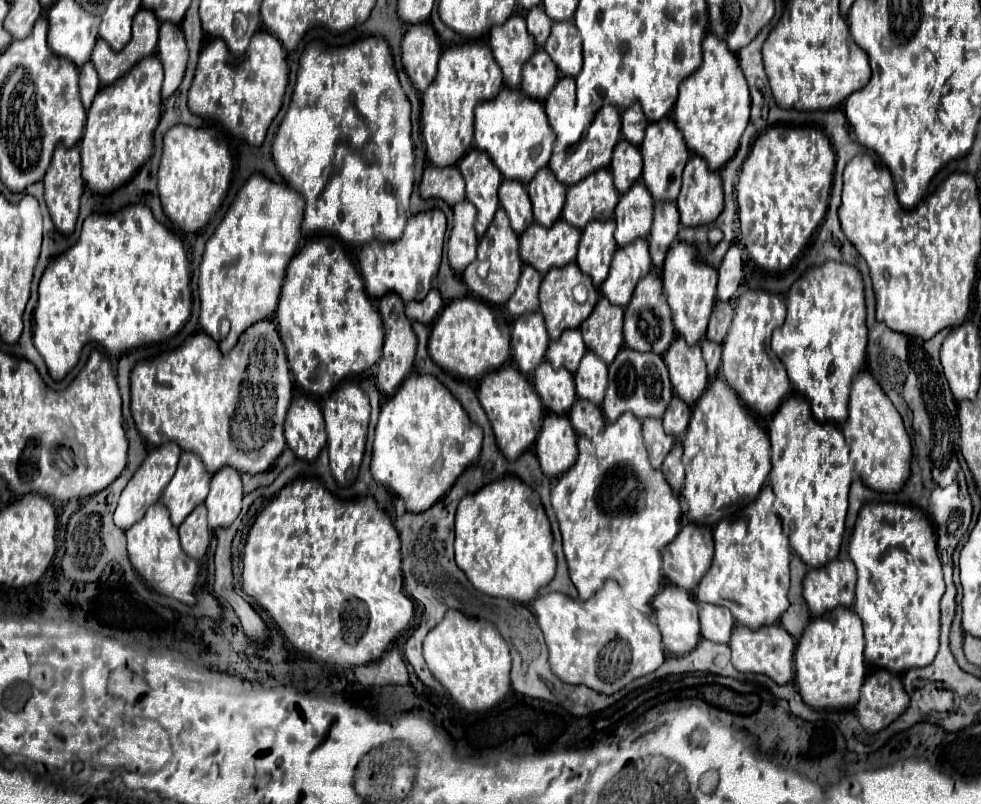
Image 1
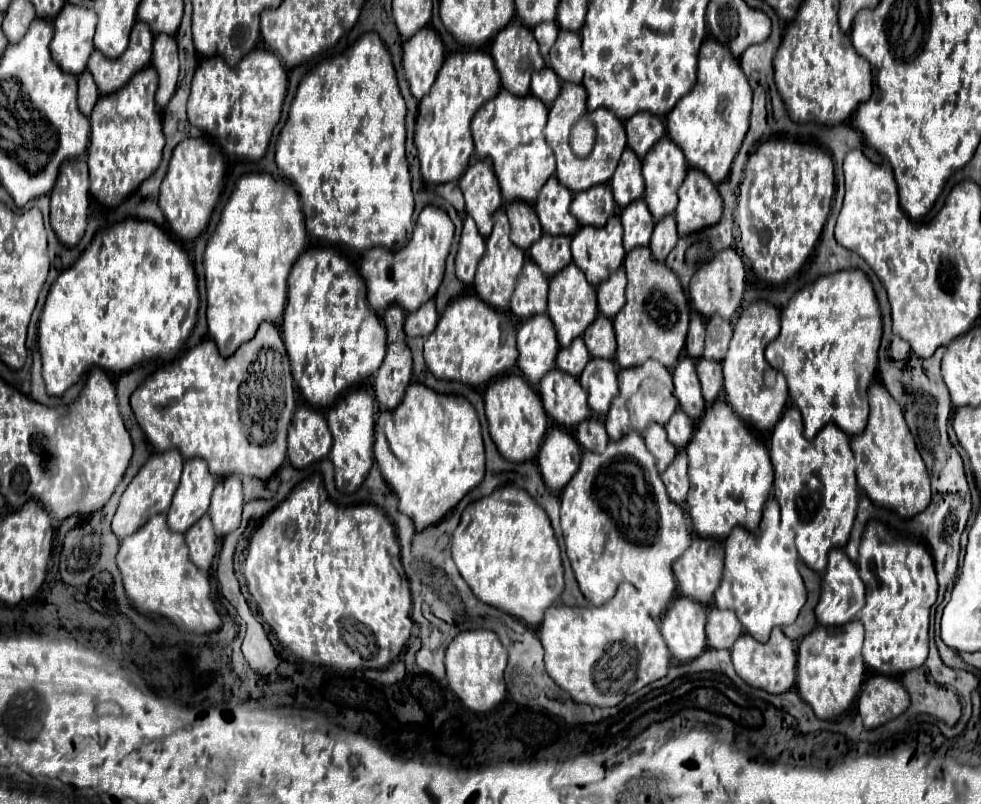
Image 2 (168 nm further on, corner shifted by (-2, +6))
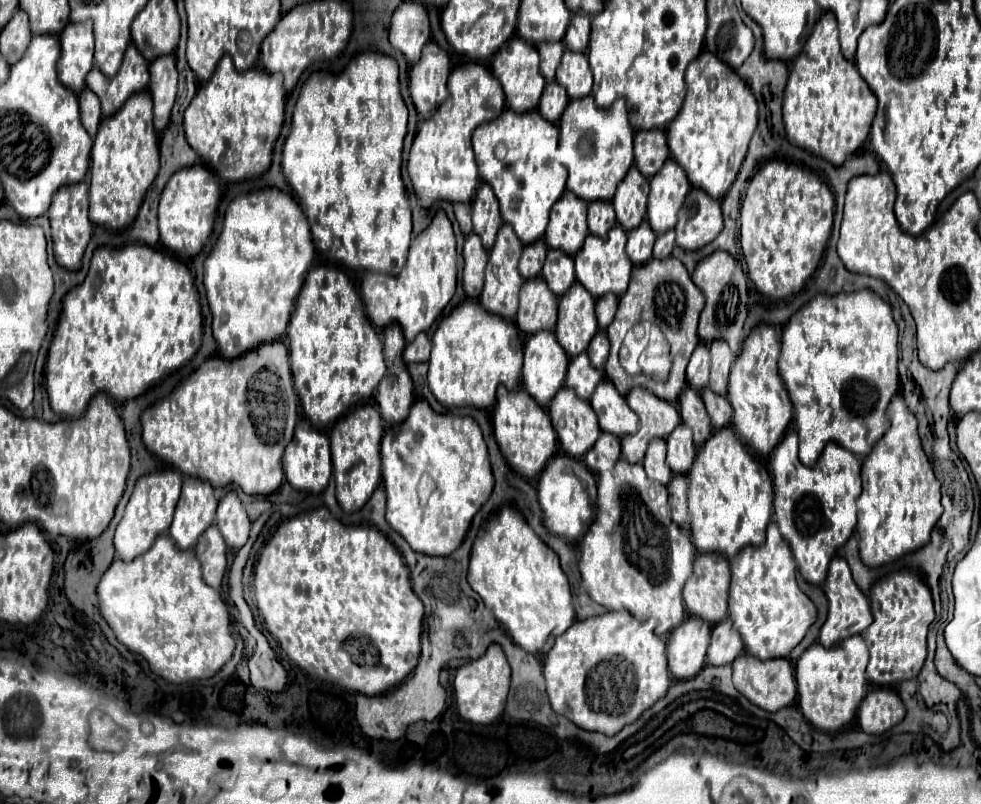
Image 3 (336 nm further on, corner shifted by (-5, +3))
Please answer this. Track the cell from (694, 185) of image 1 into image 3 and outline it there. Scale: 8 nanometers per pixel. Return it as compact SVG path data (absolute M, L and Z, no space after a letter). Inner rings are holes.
M692 189L680 209L676 223L676 245L686 251L696 251L718 237L722 231L720 201Z

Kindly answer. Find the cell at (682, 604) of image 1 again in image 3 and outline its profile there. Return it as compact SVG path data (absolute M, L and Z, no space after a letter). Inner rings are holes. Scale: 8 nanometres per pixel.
M696 617L686 619L672 631L668 639L668 671L678 681L692 679L704 669L710 631L712 625Z

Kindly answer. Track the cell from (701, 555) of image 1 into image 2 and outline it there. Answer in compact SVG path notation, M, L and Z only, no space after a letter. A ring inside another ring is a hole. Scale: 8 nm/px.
M695 536L681 560L673 564L679 592L701 604L713 600L717 582L723 570L723 544L721 540L701 540Z

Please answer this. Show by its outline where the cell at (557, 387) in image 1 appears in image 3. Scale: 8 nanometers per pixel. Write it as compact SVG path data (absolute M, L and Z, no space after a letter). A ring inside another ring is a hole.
M562 387L562 391L556 393L556 399L552 399L548 407L548 415L562 451L572 459L584 457L592 449L592 443L600 437L598 419L592 405L572 395L568 387Z

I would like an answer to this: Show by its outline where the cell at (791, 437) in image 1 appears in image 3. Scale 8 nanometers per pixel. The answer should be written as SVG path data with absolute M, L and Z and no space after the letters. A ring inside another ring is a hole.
M790 431L776 445L770 459L774 481L774 521L788 541L800 575L814 585L822 585L828 575L832 555L850 539L856 527L856 499L860 497L860 459L844 447L830 443L816 467L806 467L798 459L798 439Z

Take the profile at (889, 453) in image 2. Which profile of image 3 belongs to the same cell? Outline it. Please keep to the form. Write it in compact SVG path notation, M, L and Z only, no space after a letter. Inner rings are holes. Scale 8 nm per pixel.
M896 395L888 405L890 429L862 461L862 495L858 499L860 559L868 569L892 563L906 553L922 549L944 507L940 503L940 483L922 449L916 417Z

